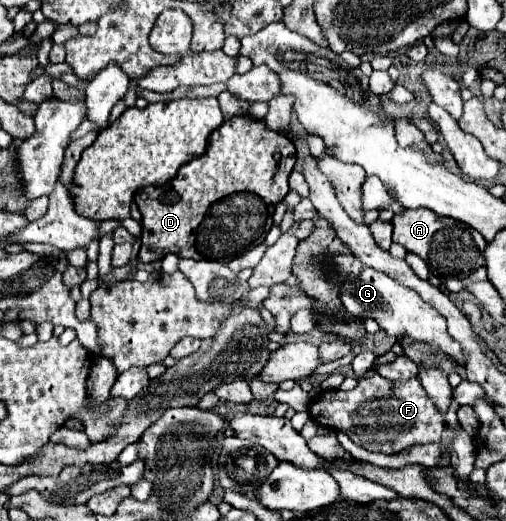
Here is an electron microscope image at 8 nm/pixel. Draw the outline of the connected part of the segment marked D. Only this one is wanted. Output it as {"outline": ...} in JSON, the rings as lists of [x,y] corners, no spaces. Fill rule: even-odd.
{"outline":[[[251,116],[225,120],[223,126],[211,132],[203,156],[181,166],[177,176],[165,186],[147,186],[135,194],[135,204],[143,216],[141,250],[137,258],[141,262],[155,262],[173,252],[179,258],[205,260],[197,250],[197,232],[211,206],[237,192],[257,194],[265,204],[277,206],[289,192],[287,178],[293,166],[295,146],[287,136],[265,128],[263,120]]]}

